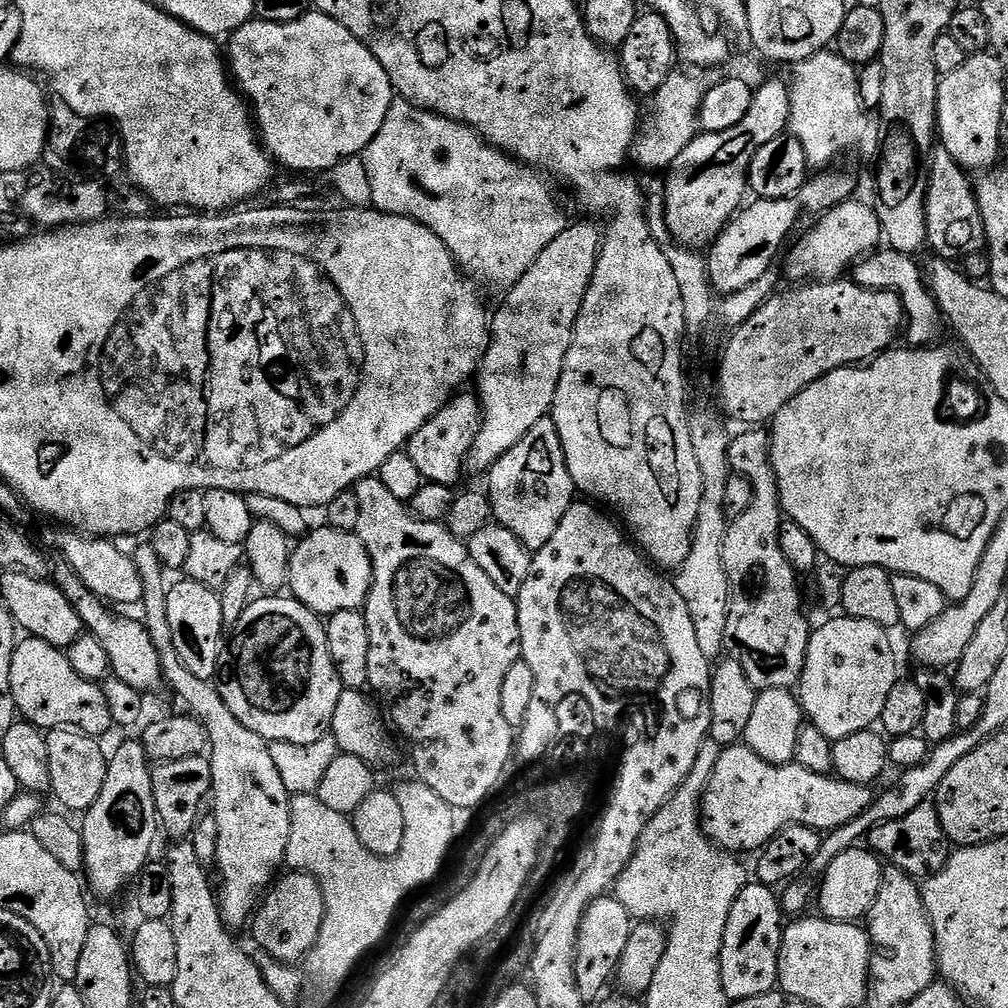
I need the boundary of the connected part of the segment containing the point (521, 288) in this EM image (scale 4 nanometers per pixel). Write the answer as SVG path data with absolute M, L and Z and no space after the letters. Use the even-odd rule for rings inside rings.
M569 223L567 228L538 254L534 266L518 278L518 282L507 289L508 297L490 320L488 349L480 359L480 367L474 377L475 391L478 393L482 423L476 440L468 455L467 467L481 474L487 473L543 416L549 415L554 402L554 394L558 390L558 382L562 374L562 366L566 362L566 350L570 350L570 342L574 334L574 322L578 318L578 310L582 310L582 302L586 298L586 290L594 278L594 266L600 257L601 229L592 224Z

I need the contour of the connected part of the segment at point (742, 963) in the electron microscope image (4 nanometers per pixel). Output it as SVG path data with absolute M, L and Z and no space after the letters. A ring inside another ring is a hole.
M750 882L734 898L734 906L730 906L730 918L726 918L726 934L722 934L722 950L720 951L720 973L722 974L722 990L729 1001L742 998L755 998L758 994L777 991L778 958L786 927L786 916L782 911L782 900L776 896L771 887L759 882Z

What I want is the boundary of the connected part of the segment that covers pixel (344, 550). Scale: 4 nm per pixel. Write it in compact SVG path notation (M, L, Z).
M313 527L293 547L287 587L295 599L321 618L333 616L338 610L363 609L372 585L372 563L366 546L355 532L323 527Z

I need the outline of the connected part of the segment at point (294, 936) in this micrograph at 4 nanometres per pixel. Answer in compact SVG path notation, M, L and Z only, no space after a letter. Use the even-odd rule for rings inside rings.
M295 870L287 874L289 876L281 875L271 885L258 911L251 917L250 929L252 928L253 938L260 943L259 951L292 966L297 963L295 960L303 961L315 946L323 924L324 902L323 892L315 877Z

